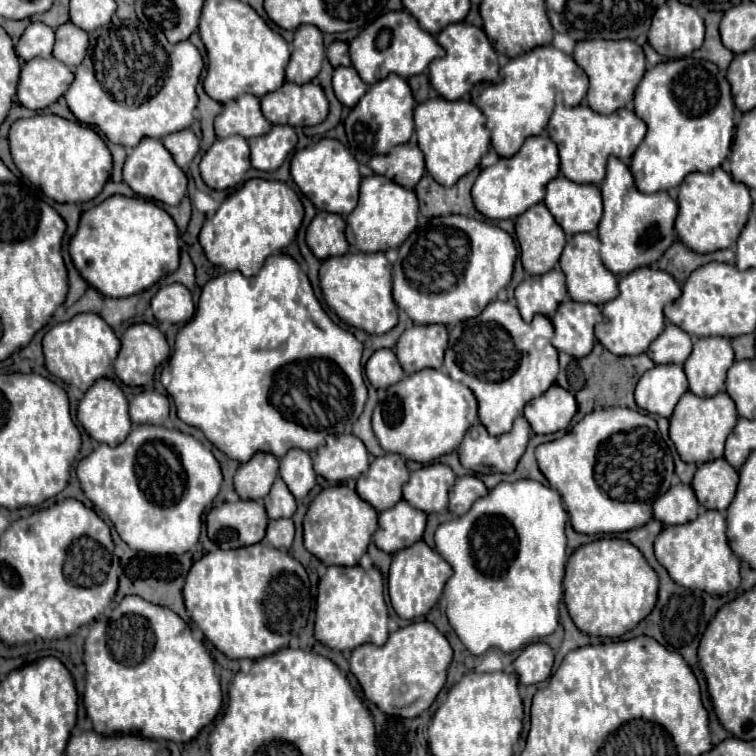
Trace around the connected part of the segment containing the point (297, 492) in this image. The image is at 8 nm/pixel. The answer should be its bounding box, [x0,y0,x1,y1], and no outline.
[279,448,315,500]

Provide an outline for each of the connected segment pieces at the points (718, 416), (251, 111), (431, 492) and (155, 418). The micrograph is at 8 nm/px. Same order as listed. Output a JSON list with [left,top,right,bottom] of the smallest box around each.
[[669,392,737,464],[215,94,271,138],[403,464,455,514],[129,390,169,426]]

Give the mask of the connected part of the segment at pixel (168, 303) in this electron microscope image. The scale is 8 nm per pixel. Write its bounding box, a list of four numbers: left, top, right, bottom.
[151,284,195,324]

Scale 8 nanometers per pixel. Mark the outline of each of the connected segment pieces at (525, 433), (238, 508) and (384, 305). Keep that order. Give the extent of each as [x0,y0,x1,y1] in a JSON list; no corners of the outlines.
[[457,416,531,474],[207,500,267,550],[319,252,397,334]]

